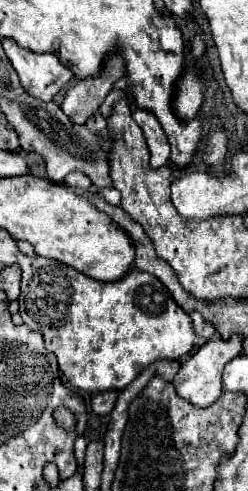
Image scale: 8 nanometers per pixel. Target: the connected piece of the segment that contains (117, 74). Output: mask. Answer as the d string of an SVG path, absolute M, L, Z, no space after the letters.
M120 56L108 58L108 62L102 68L100 78L86 78L86 80L76 80L62 102L62 110L68 116L72 124L84 124L90 114L94 114L108 92L112 90L114 82L124 76L124 62Z

